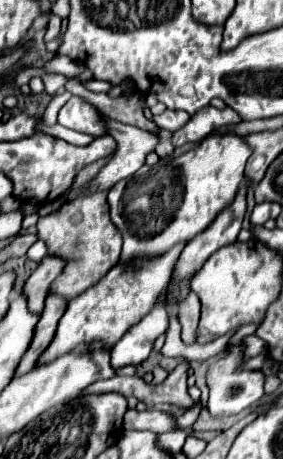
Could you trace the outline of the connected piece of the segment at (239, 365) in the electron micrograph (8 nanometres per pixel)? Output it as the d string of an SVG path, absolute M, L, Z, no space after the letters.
M242 343L230 345L228 351L226 351L226 357L214 361L206 371L206 385L210 387L208 409L210 409L212 415L234 415L234 413L240 413L246 407L250 407L256 401L260 401L262 395L264 395L264 373L262 371L244 369L242 349L244 349Z

